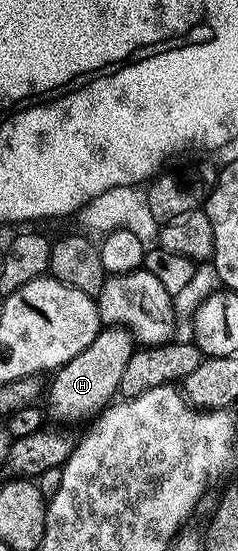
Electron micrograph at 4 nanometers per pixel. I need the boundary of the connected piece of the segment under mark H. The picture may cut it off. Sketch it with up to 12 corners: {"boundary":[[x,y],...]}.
{"boundary":[[108,326],[50,375],[55,422],[94,419],[116,401],[137,349]]}

